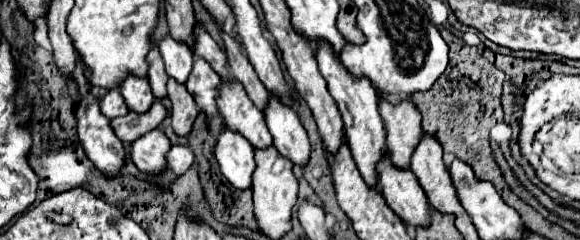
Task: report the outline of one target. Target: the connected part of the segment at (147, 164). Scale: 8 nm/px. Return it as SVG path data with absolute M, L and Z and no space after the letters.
M151 130L147 136L135 140L131 148L131 160L143 174L157 176L167 170L167 152L171 142L163 134L163 130Z

